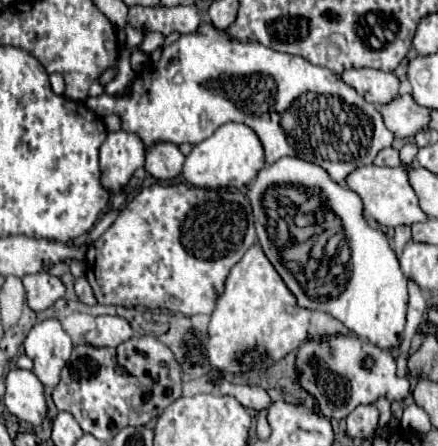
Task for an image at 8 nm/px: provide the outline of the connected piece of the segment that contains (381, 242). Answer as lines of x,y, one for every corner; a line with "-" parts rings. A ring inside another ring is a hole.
283,157
283,159
275,161
275,165
269,165
269,167
261,169
249,191
251,191
249,199
251,199
251,205
253,205
253,215
255,215
255,227
257,227
259,243
263,247
267,259
271,261
271,265
277,269
277,273
281,275
281,279
289,287
289,291
297,297
297,305
305,307
305,309
311,309
311,311
329,313
331,317
335,317
337,321
341,321
349,331
353,331
357,337
361,337
361,339
365,339
365,341
369,341
373,345
377,345
381,349
395,349
395,347
399,347
401,341
403,341
401,333
405,329
405,315
407,315
407,279
405,279
405,275
399,269
399,261
397,261
393,249
389,247
387,237
379,229
373,229
373,227
369,227
365,223
363,213
361,213
363,205
361,205
359,195
353,193
351,189
341,187
339,183
331,181
331,177
319,165
303,161
303,159
297,159
297,157
-
305,169
311,171
311,189
319,189
319,193
327,193
327,207
341,221
341,229
343,229
343,241
339,245
341,251
337,251
339,253
337,259
321,259
317,271
313,271
311,267
305,267
305,263
301,263
303,271
297,271
297,265
289,267
291,263
283,257
283,247
277,245
277,243
273,243
273,239
271,239
271,235
275,233
275,223
271,223
269,213
263,207
263,197
265,197
267,189
271,189
271,187
305,187
305,183
307,183

